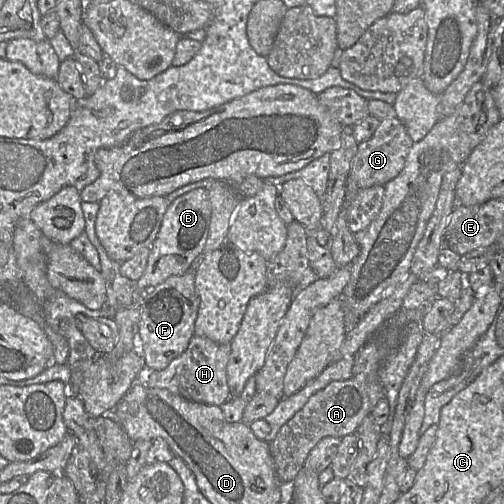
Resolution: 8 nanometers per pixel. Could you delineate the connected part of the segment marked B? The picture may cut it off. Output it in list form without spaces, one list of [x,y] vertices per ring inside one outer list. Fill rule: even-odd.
[[[206,188],[193,189],[169,204],[150,247],[143,275],[136,281],[138,289],[156,287],[170,276],[184,274],[204,248],[209,232],[211,206]]]

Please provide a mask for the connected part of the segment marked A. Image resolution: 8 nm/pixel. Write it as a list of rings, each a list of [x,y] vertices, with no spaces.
[[[351,377],[330,382],[324,389],[312,395],[307,403],[278,431],[269,442],[270,454],[280,482],[294,481],[310,451],[325,437],[342,438],[356,432],[363,419],[385,396],[380,379],[365,381]]]

